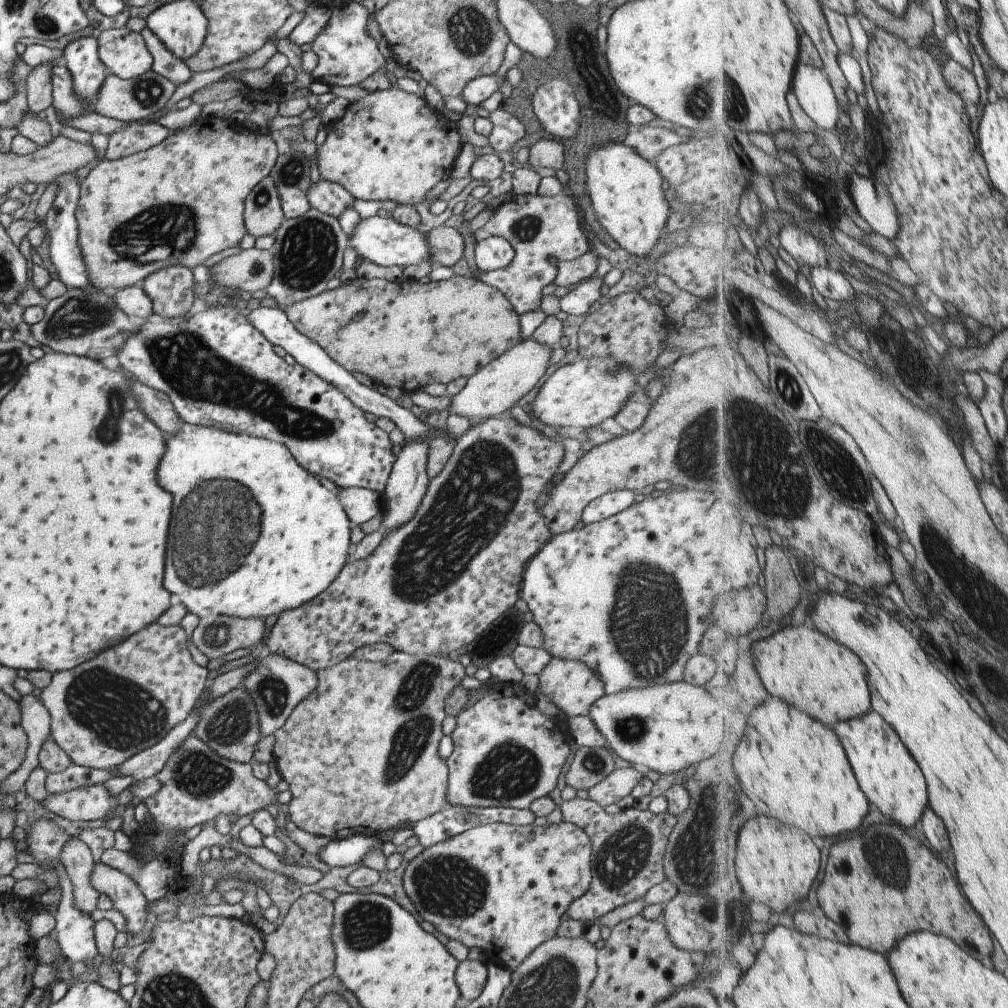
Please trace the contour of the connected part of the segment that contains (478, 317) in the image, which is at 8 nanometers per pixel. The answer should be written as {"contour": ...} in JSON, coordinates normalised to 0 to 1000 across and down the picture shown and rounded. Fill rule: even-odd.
{"contour":[[[449,274],[445,278],[438,280],[426,280],[425,282],[417,282],[412,278],[391,278],[386,280],[385,278],[378,277],[365,277],[365,276],[353,276],[348,280],[341,280],[335,286],[331,288],[323,288],[318,292],[313,292],[309,296],[298,298],[293,302],[288,302],[284,306],[283,312],[285,313],[288,320],[300,333],[312,337],[317,345],[323,348],[323,351],[330,355],[337,363],[340,363],[347,369],[359,369],[369,375],[369,377],[375,382],[381,382],[382,384],[393,384],[401,387],[403,390],[408,390],[413,387],[421,385],[424,381],[438,380],[444,381],[449,377],[456,374],[467,374],[475,367],[478,367],[481,363],[484,363],[491,355],[494,355],[498,350],[501,350],[505,345],[510,345],[516,338],[516,321],[515,313],[510,309],[508,302],[500,295],[500,292],[496,288],[490,287],[488,284],[481,282],[478,278],[473,276],[463,276],[460,274]]]}

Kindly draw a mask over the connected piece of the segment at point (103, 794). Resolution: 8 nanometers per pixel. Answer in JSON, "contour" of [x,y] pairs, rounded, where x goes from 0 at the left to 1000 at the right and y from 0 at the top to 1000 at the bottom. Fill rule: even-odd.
{"contour":[[[93,779],[46,789],[43,801],[67,813],[101,813],[110,810],[116,798],[102,779]],[[111,804],[111,805],[110,805]]]}

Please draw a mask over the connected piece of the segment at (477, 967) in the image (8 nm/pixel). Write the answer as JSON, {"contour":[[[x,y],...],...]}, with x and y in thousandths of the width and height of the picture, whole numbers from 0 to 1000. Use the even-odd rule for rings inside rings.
{"contour":[[[460,952],[454,956],[451,974],[458,989],[464,992],[474,990],[483,972],[483,958],[477,953]]]}

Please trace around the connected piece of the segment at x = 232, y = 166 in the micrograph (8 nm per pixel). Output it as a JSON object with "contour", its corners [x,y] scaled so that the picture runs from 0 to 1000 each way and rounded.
{"contour":[[[214,114],[197,116],[191,123],[181,128],[169,130],[166,137],[163,137],[159,143],[147,147],[147,149],[139,150],[135,153],[129,153],[123,157],[119,157],[115,161],[99,160],[89,173],[83,177],[79,185],[79,193],[77,206],[75,206],[75,218],[77,218],[77,244],[81,248],[81,258],[87,266],[87,274],[91,283],[99,289],[111,290],[117,289],[127,284],[133,284],[143,279],[143,276],[161,268],[163,264],[183,264],[188,268],[194,265],[194,262],[202,262],[206,256],[214,254],[218,248],[234,245],[238,242],[240,236],[245,232],[242,223],[242,210],[244,196],[260,180],[269,173],[276,157],[276,149],[269,133],[261,133],[257,130],[250,130],[233,121],[229,117],[217,117]]]}

